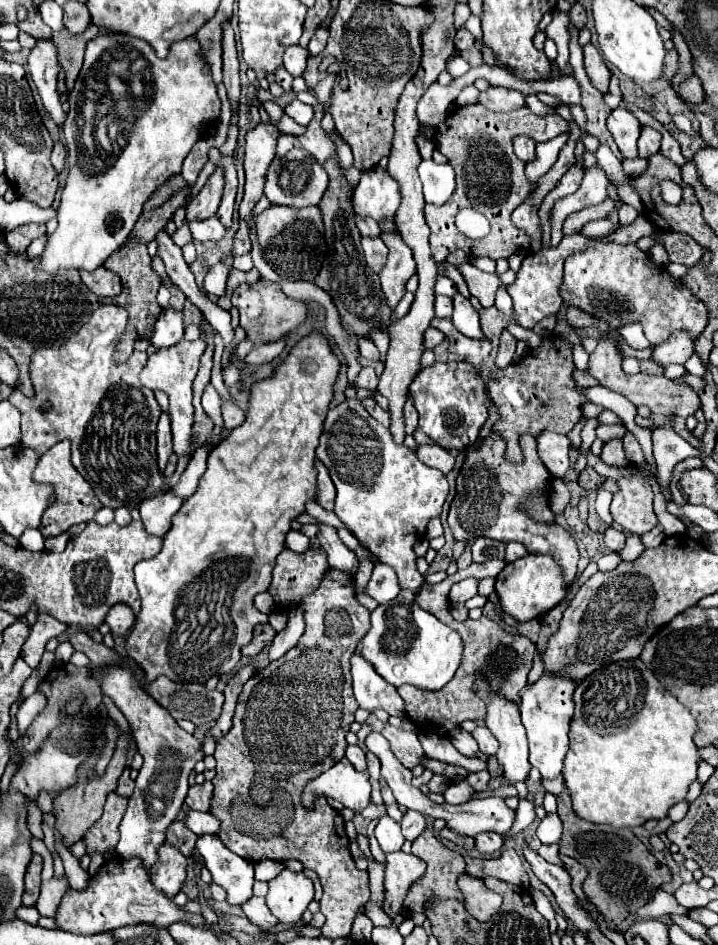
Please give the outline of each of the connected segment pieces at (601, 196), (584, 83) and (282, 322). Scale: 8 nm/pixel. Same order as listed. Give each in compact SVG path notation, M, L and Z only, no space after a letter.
M600 167L588 169L584 173L584 181L581 182L579 189L574 195L568 195L560 201L556 201L554 209L552 209L552 239L550 239L550 247L558 247L562 235L562 223L566 221L566 217L574 211L580 211L592 205L598 205L606 199L606 185L608 179L604 175L604 171Z
M570 25L570 33L572 33L572 39L570 39L570 65L574 69L574 79L578 81L578 87L582 91L582 109L586 113L586 133L594 135L602 145L608 145L614 151L614 155L622 161L624 157L618 151L618 147L616 147L610 131L606 129L606 119L608 119L612 107L608 107L604 103L602 93L598 93L592 87L592 83L590 83L586 71L584 71L582 47L578 45L578 31L572 25Z
M260 279L258 283L242 283L234 289L234 297L232 297L232 305L238 307L240 311L240 327L246 331L246 337L252 343L274 343L282 337L286 337L288 333L296 331L298 325L306 319L306 303L292 299L288 295L284 295L284 291L280 289L278 283Z

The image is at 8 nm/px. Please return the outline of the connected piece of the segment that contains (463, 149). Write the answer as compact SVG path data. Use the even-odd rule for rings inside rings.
M480 103L468 105L468 107L456 107L446 121L438 127L434 135L434 145L436 149L448 157L448 163L456 171L456 191L450 201L446 201L442 207L438 205L426 205L426 223L432 231L430 235L430 249L432 249L432 259L436 263L442 263L448 253L462 249L468 255L476 257L490 257L490 259L500 259L500 257L510 257L514 251L530 247L530 237L524 235L520 229L516 229L510 221L512 211L526 201L530 195L530 185L524 177L524 163L514 155L512 151L512 139L518 133L524 133L532 137L534 141L550 141L556 135L564 133L564 129L570 129L568 123L558 115L546 115L538 117L534 115L528 107L516 109L510 113L494 113ZM462 207L472 207L484 213L490 221L490 235L484 239L468 239L464 237L454 223L456 213Z

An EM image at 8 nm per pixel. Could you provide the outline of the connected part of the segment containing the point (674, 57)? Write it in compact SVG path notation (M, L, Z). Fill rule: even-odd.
M672 49L666 53L666 71L662 73L662 77L672 79L676 75L676 69L678 69L678 53L676 53L676 49Z

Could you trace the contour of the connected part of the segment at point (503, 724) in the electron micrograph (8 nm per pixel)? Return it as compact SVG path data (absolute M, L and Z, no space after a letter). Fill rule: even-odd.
M478 675L478 683L474 683L474 693L480 699L486 699L486 727L492 731L492 735L500 741L500 749L496 753L500 765L504 767L504 781L510 785L514 781L524 781L528 771L530 771L530 763L528 763L528 743L526 743L526 731L520 723L520 711L516 703L510 703L510 699L506 699L504 695L498 695L496 691L490 691L488 683L482 683L482 675Z

